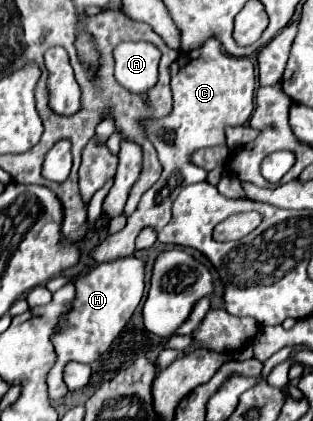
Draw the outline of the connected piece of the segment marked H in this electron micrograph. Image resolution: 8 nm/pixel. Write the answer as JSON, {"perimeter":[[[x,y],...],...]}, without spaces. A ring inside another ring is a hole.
{"perimeter":[[[123,257],[109,263],[99,263],[89,275],[77,279],[77,297],[73,301],[73,311],[63,317],[61,333],[53,337],[57,361],[47,377],[49,397],[61,399],[67,395],[67,385],[63,381],[63,369],[69,361],[77,363],[93,363],[97,361],[117,339],[123,327],[133,317],[137,305],[145,293],[145,261],[137,257]]]}

